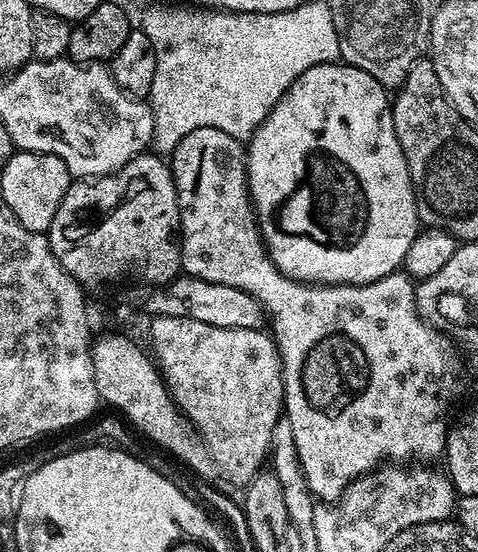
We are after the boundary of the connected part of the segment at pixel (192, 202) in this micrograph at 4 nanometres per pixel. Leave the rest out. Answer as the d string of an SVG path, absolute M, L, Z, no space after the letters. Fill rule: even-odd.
M202 126L202 130L193 130L192 133L186 134L186 138L182 138L182 142L178 142L178 146L170 153L170 167L172 169L172 181L176 187L178 194L178 210L180 211L180 227L178 229L178 239L180 241L180 267L187 275L194 278L202 278L206 282L214 282L222 286L236 286L238 290L244 290L246 294L250 294L258 300L264 307L267 319L270 321L270 335L276 341L276 349L280 355L282 362L282 382L284 383L284 411L283 415L290 420L291 429L294 430L294 441L298 450L298 459L301 463L302 473L306 478L306 486L312 492L312 495L320 502L335 502L340 499L341 494L345 492L354 481L360 476L364 476L368 472L374 472L385 462L436 462L432 460L440 460L444 454L444 447L448 441L448 429L450 427L450 419L448 415L452 412L452 403L456 400L456 395L460 392L460 356L459 351L452 352L454 349L453 341L449 340L444 333L433 328L431 324L426 323L420 317L420 311L416 309L416 284L411 276L403 270L397 270L386 274L386 278L378 278L378 282L373 284L305 284L302 280L291 280L286 274L282 274L278 270L278 266L274 266L272 259L268 257L268 250L264 247L264 240L260 236L260 225L256 222L256 213L252 211L252 198L248 195L248 162L246 159L246 148L241 141L234 139L230 134L222 134L222 130L214 130L210 126Z

